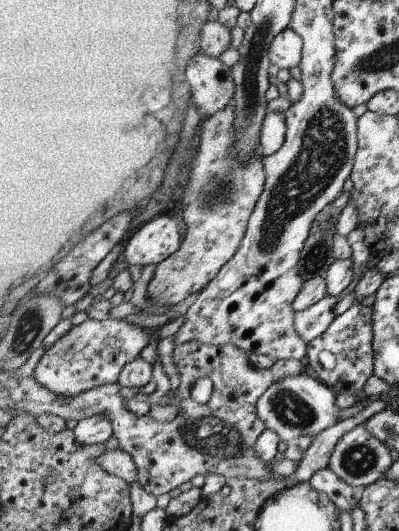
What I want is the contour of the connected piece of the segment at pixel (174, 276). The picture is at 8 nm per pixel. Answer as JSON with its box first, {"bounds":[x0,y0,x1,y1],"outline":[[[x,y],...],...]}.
{"bounds":[149,105,266,305],"outline":[[[228,105],[205,120],[197,160],[192,166],[191,186],[187,200],[180,209],[180,218],[188,224],[188,234],[182,249],[176,252],[168,261],[162,262],[157,271],[157,277],[149,287],[149,294],[156,300],[155,305],[177,305],[186,300],[190,294],[206,289],[219,271],[239,250],[246,231],[246,222],[255,210],[259,197],[266,185],[266,170],[263,166],[264,154],[258,150],[250,157],[239,150],[238,107]]]}

